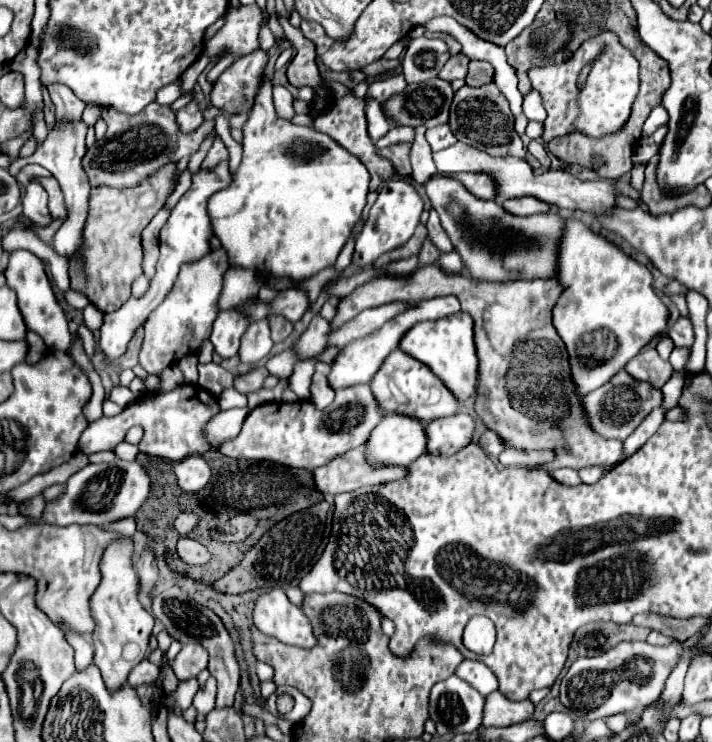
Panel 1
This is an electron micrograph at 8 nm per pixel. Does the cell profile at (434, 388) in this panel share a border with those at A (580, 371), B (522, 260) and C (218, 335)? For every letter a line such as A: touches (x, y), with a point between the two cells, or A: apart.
A: apart
B: apart
C: apart

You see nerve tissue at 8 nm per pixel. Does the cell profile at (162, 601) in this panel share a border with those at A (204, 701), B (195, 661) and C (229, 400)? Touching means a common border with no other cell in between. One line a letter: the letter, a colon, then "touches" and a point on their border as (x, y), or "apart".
A: touches (216, 690)
B: touches (204, 647)
C: apart

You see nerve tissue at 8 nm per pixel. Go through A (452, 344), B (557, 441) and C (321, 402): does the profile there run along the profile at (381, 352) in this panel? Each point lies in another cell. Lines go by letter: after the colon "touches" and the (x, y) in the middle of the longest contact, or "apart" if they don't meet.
A: touches (422, 322)
B: touches (438, 296)
C: touches (329, 381)

